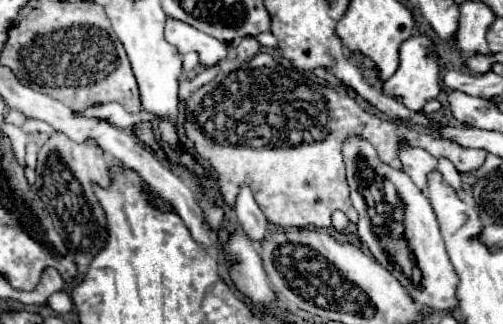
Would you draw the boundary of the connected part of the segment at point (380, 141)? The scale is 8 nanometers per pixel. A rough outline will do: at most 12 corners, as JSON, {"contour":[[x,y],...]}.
{"contour":[[269,53],[223,63],[185,131],[223,199],[281,227],[351,223],[345,135],[459,173],[485,151],[363,111]]}

